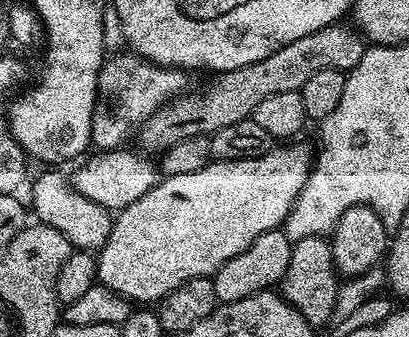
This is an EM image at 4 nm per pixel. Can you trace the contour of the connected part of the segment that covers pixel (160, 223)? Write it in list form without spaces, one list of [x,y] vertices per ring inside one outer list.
[[[287,143],[282,147],[273,147],[268,153],[263,153],[259,157],[246,157],[236,161],[212,160],[211,164],[201,171],[193,171],[193,175],[164,176],[158,185],[153,186],[145,195],[141,195],[141,199],[137,199],[137,203],[129,203],[129,207],[118,210],[114,214],[109,239],[97,253],[99,262],[98,284],[103,285],[106,289],[112,289],[117,295],[127,298],[132,303],[157,303],[166,293],[173,291],[189,279],[214,275],[224,263],[233,259],[233,255],[241,255],[241,251],[245,251],[245,247],[249,247],[249,243],[253,243],[253,239],[257,239],[257,235],[265,235],[265,231],[280,228],[283,222],[287,220],[289,211],[293,207],[301,187],[305,187],[307,176],[310,175],[313,164],[312,150],[309,151],[305,146],[295,144],[299,143]]]

